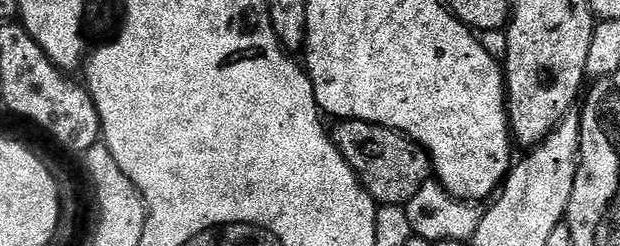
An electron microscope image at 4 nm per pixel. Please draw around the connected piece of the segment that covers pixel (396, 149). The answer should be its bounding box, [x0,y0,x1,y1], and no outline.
[332,119,431,208]

